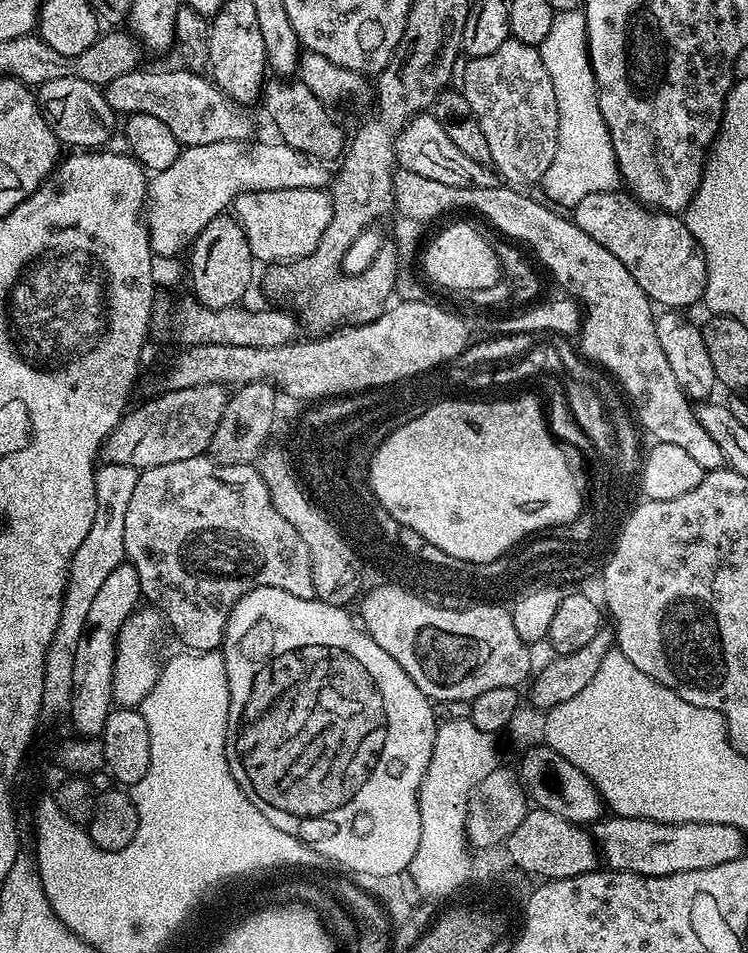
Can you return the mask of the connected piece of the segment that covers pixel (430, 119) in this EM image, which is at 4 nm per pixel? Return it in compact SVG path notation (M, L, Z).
M421 114L415 116L396 138L396 159L399 167L414 170L414 174L422 174L422 178L434 178L434 182L446 182L450 186L466 186L467 188L485 188L497 183L498 176L487 164L474 162L474 158L466 158L450 138L446 138L446 130L437 122L435 115Z

